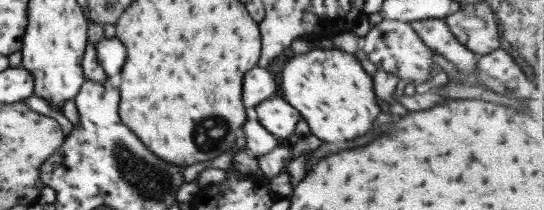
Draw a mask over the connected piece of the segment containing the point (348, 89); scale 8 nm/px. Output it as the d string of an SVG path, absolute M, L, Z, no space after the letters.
M324 44L315 45L315 51L293 55L281 69L281 93L293 109L307 121L311 135L325 143L341 143L361 137L371 129L373 119L379 113L375 105L372 79L350 53L325 49Z

